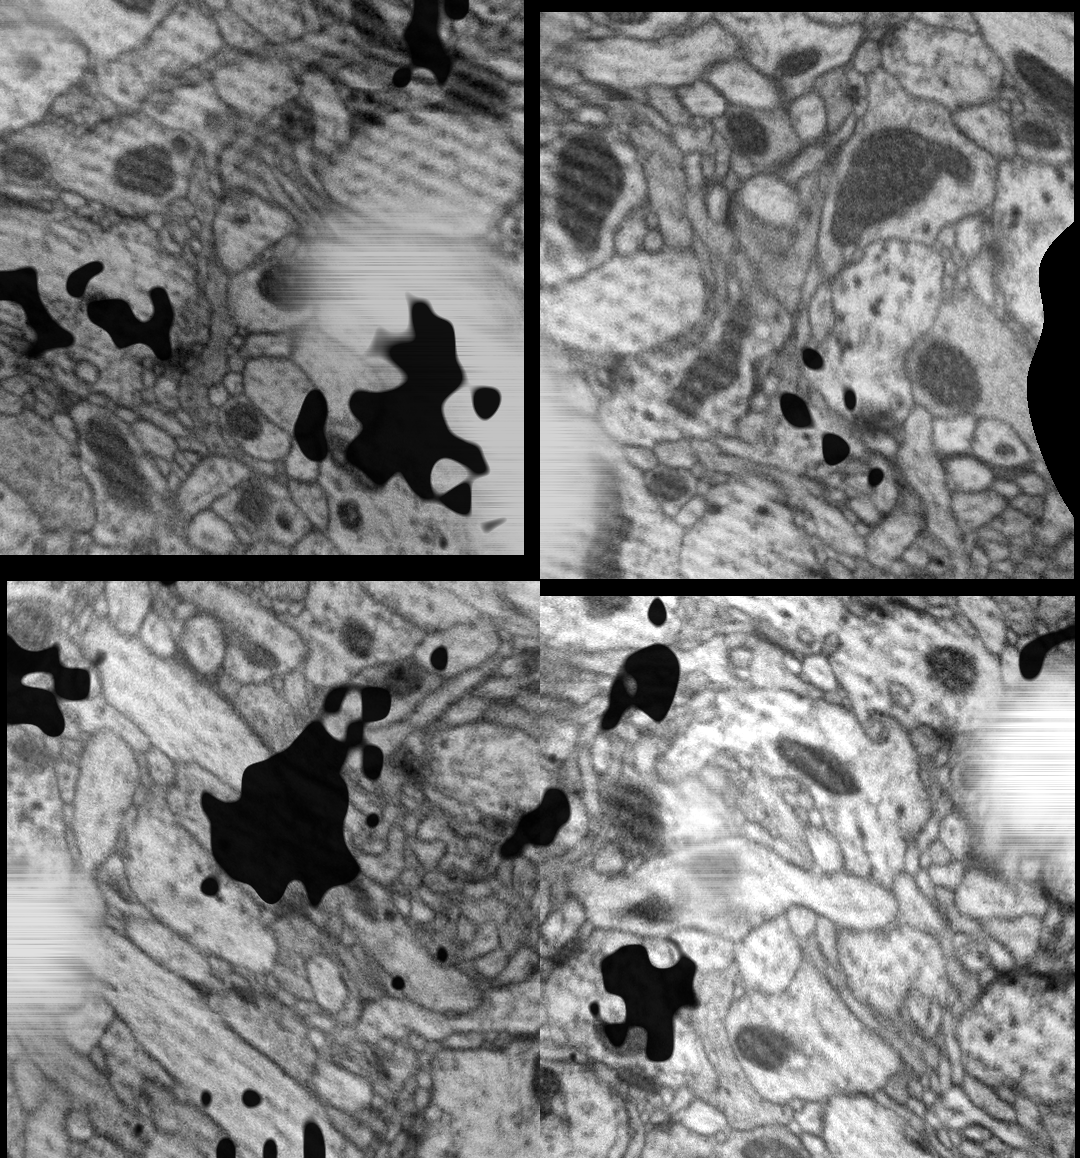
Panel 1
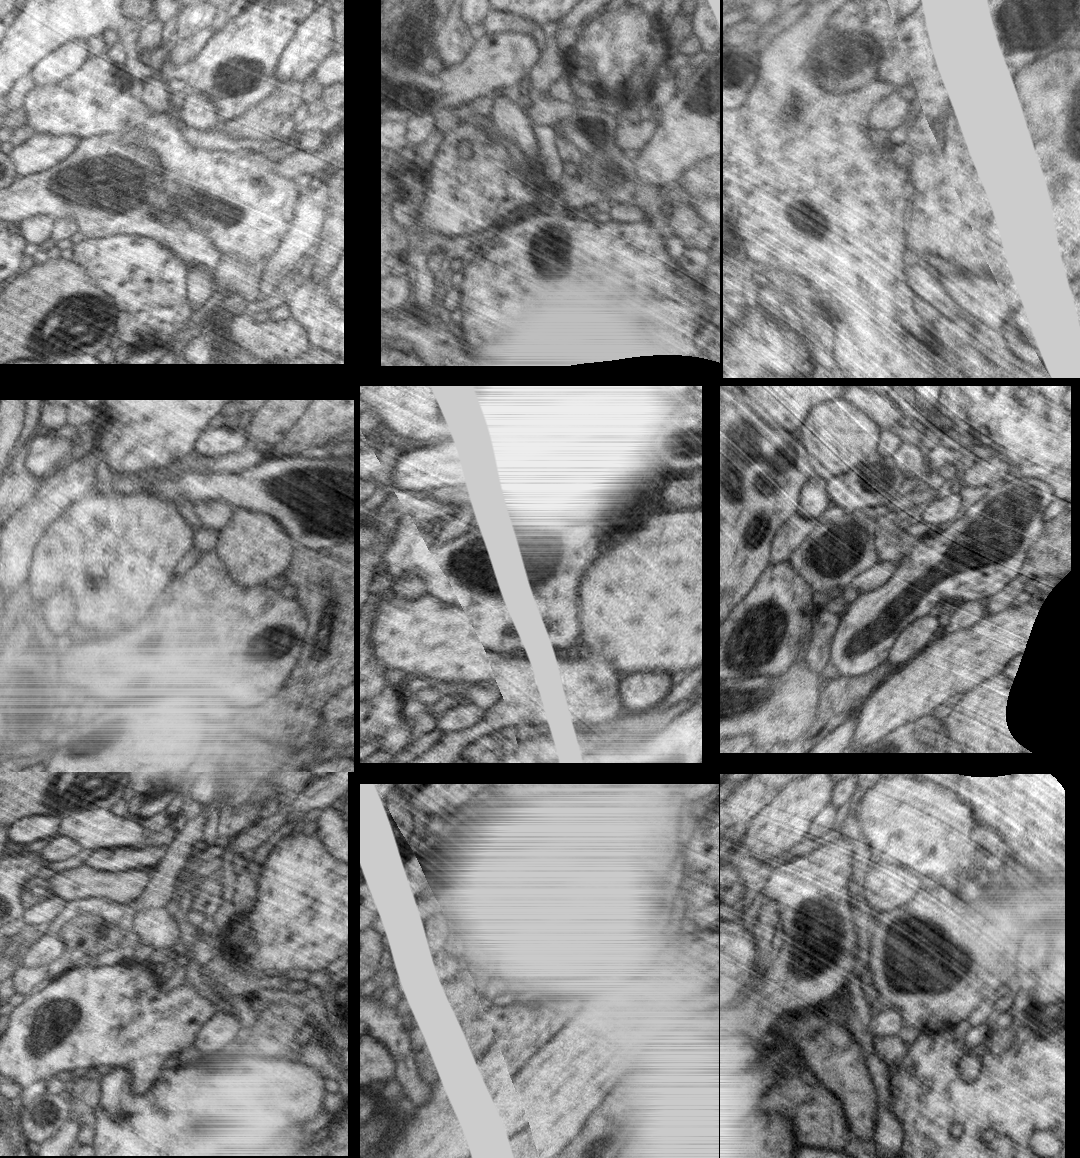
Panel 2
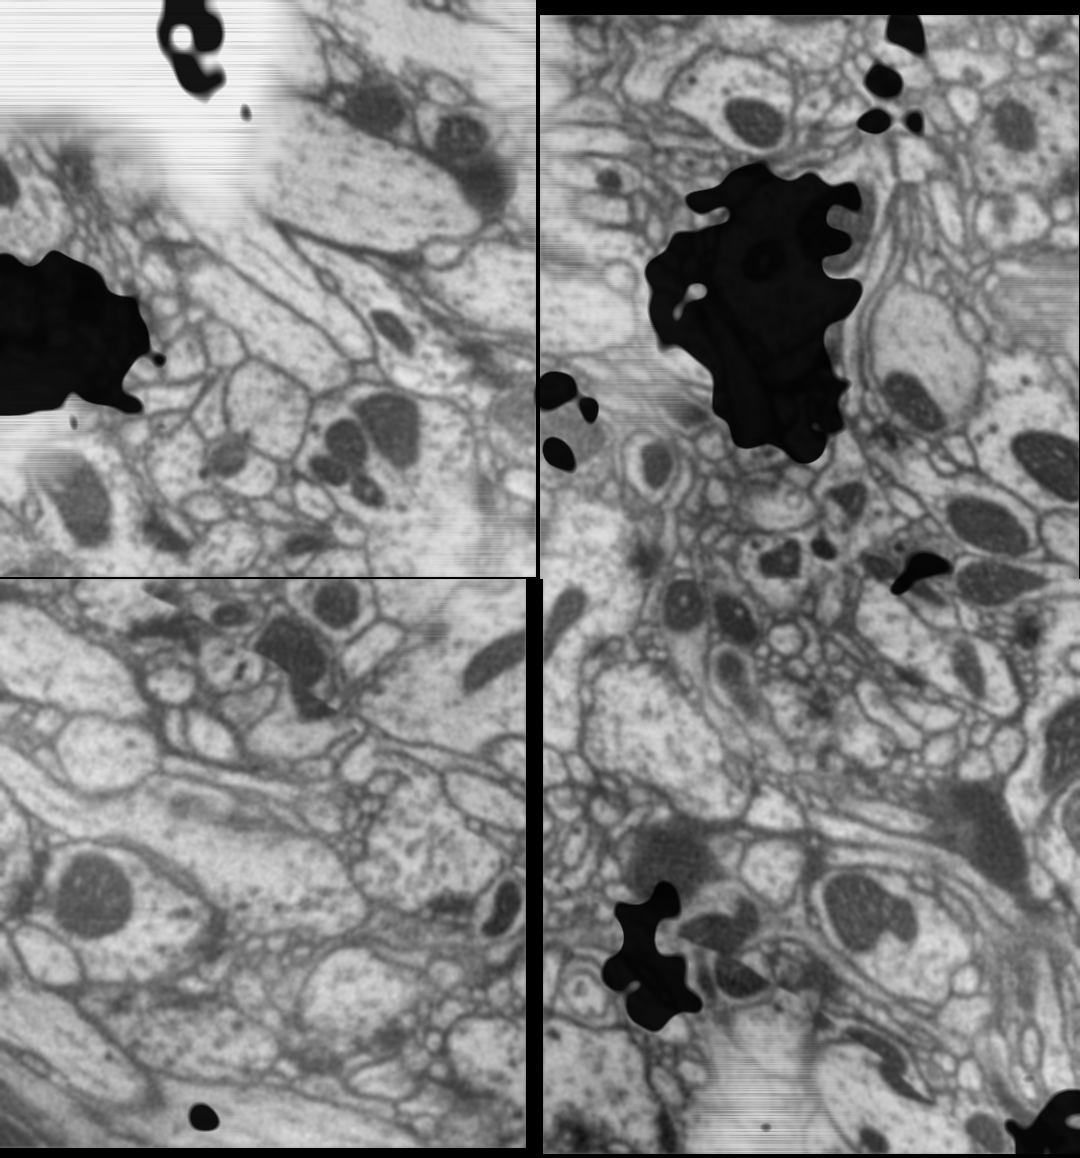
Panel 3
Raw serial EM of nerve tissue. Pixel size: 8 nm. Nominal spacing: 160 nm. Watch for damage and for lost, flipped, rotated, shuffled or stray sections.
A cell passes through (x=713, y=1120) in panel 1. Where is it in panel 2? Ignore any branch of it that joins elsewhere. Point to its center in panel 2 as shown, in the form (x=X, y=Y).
(x=346, y=703)

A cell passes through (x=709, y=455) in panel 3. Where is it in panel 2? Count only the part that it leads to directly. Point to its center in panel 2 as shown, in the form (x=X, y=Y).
(x=332, y=830)

